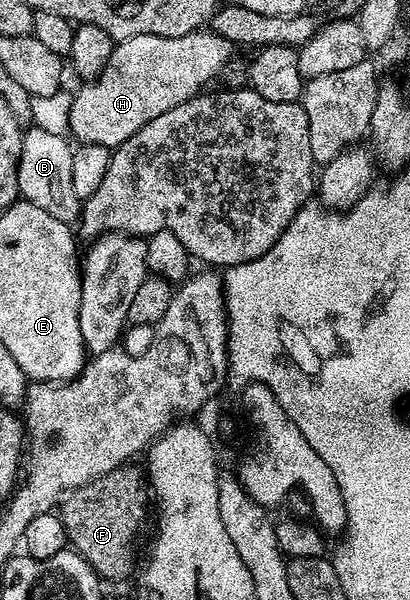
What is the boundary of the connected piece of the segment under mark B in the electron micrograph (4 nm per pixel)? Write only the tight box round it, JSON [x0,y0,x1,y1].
[17,126,81,225]

